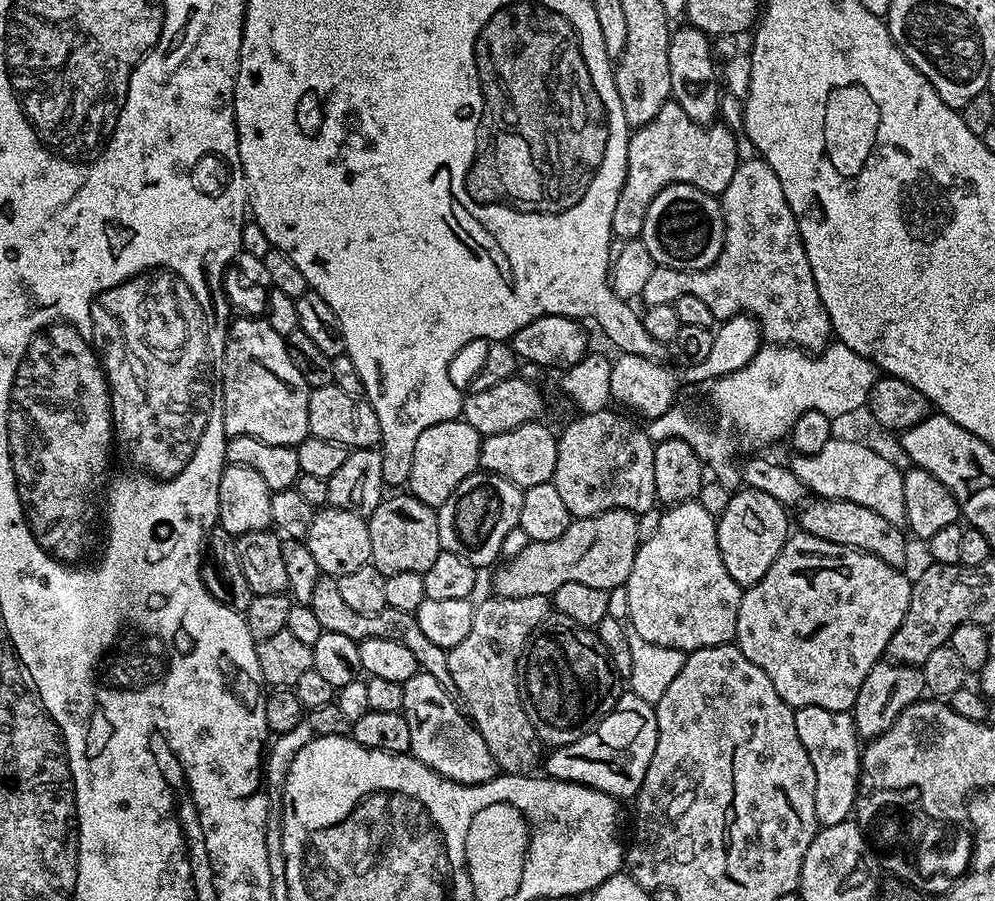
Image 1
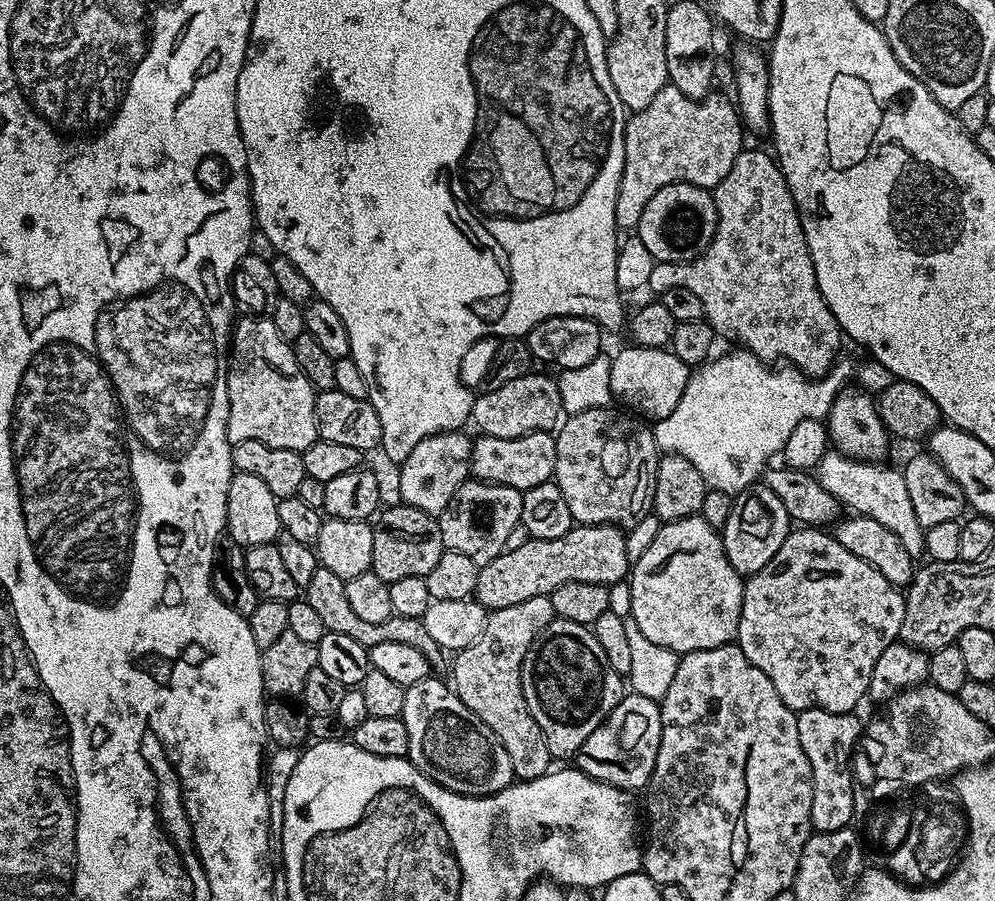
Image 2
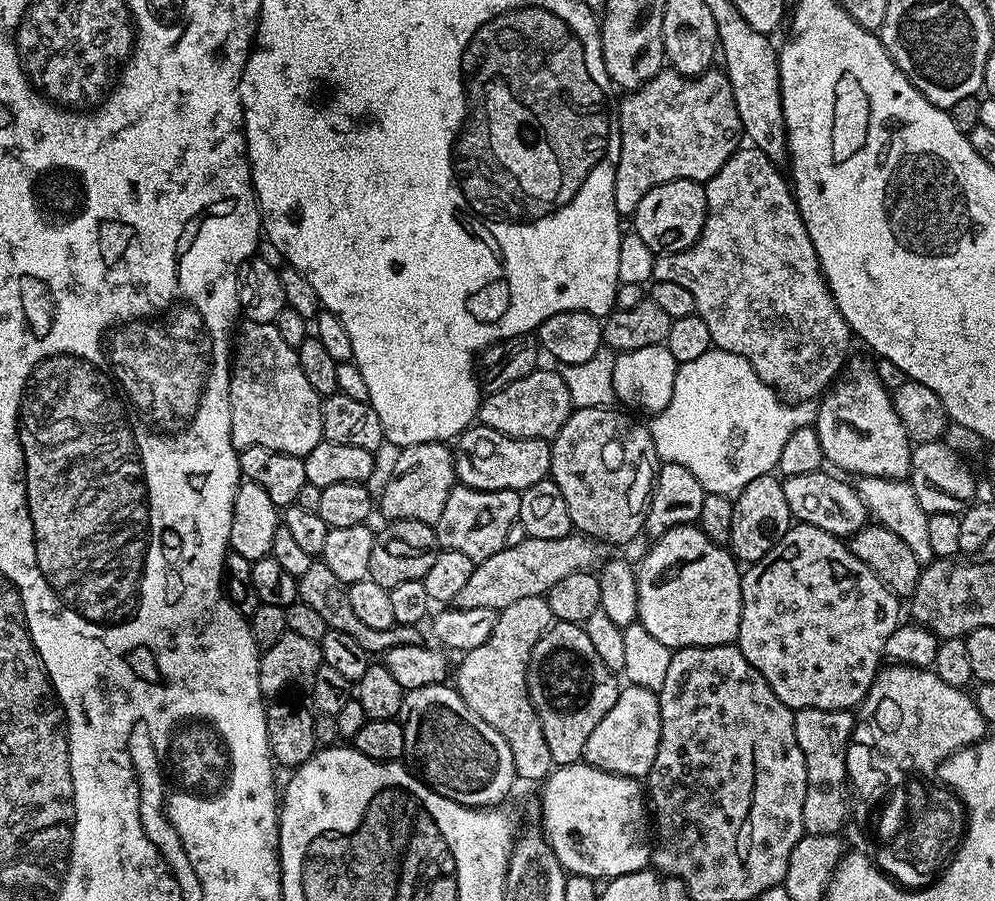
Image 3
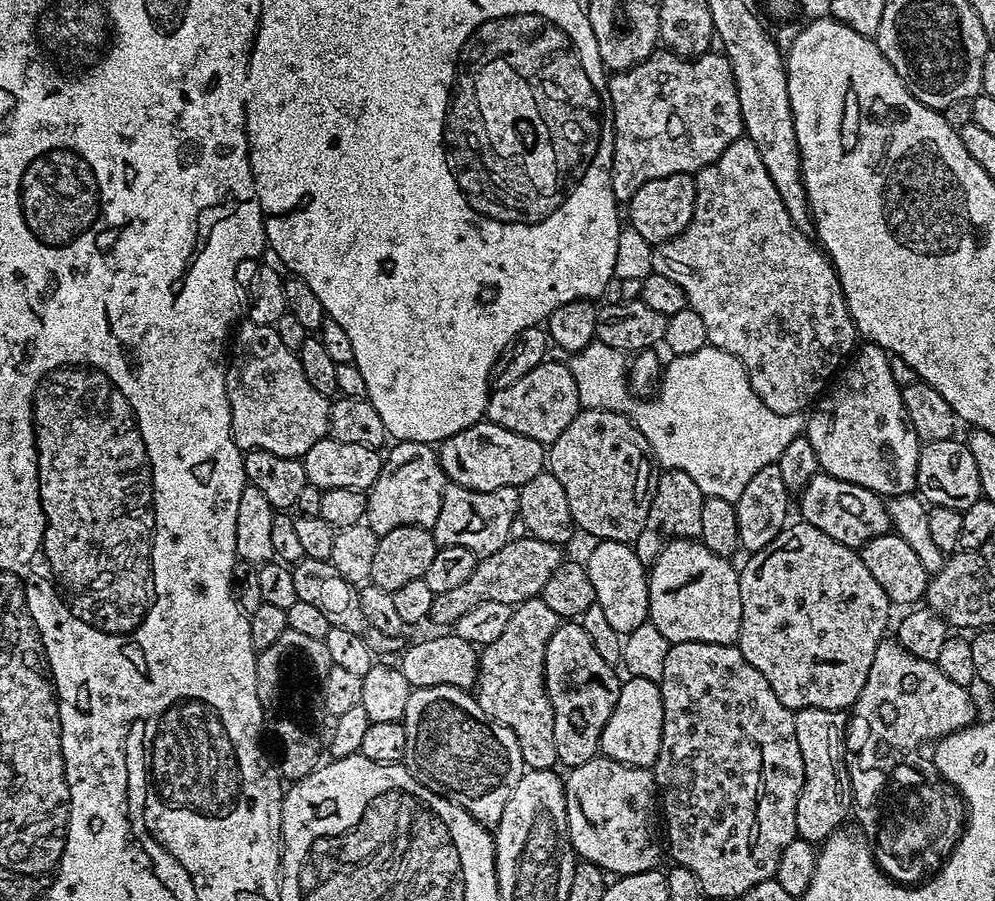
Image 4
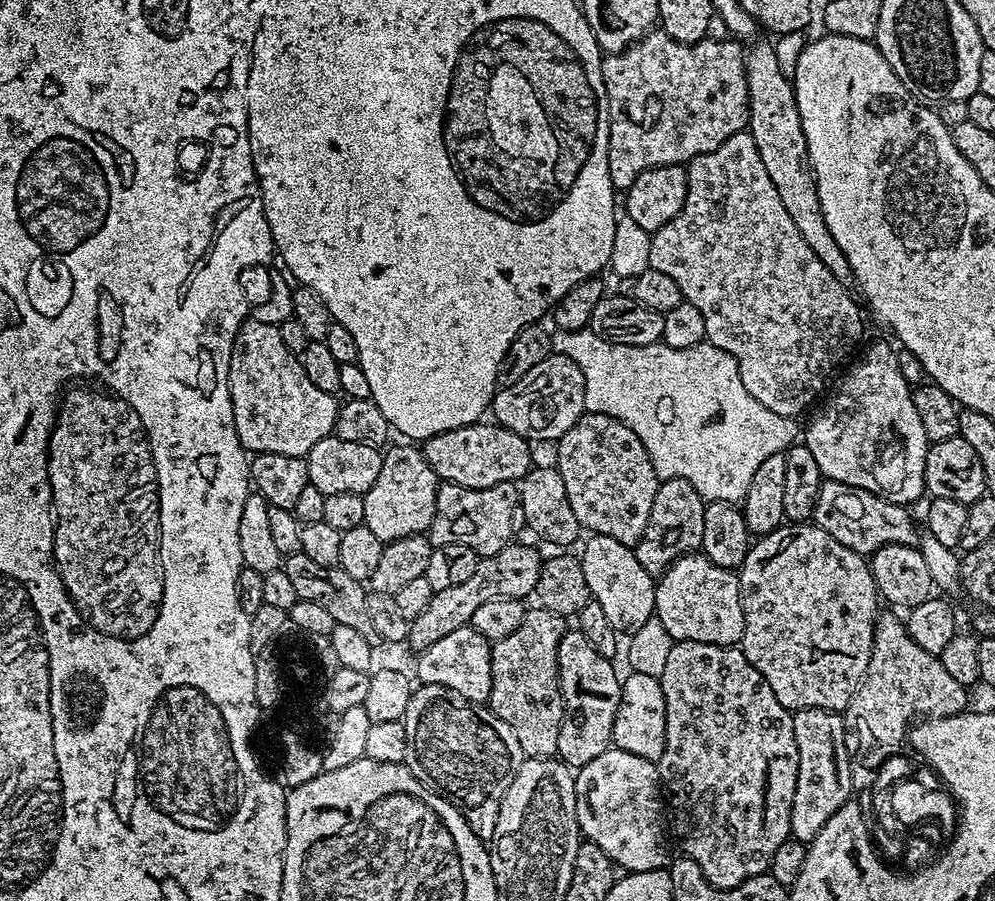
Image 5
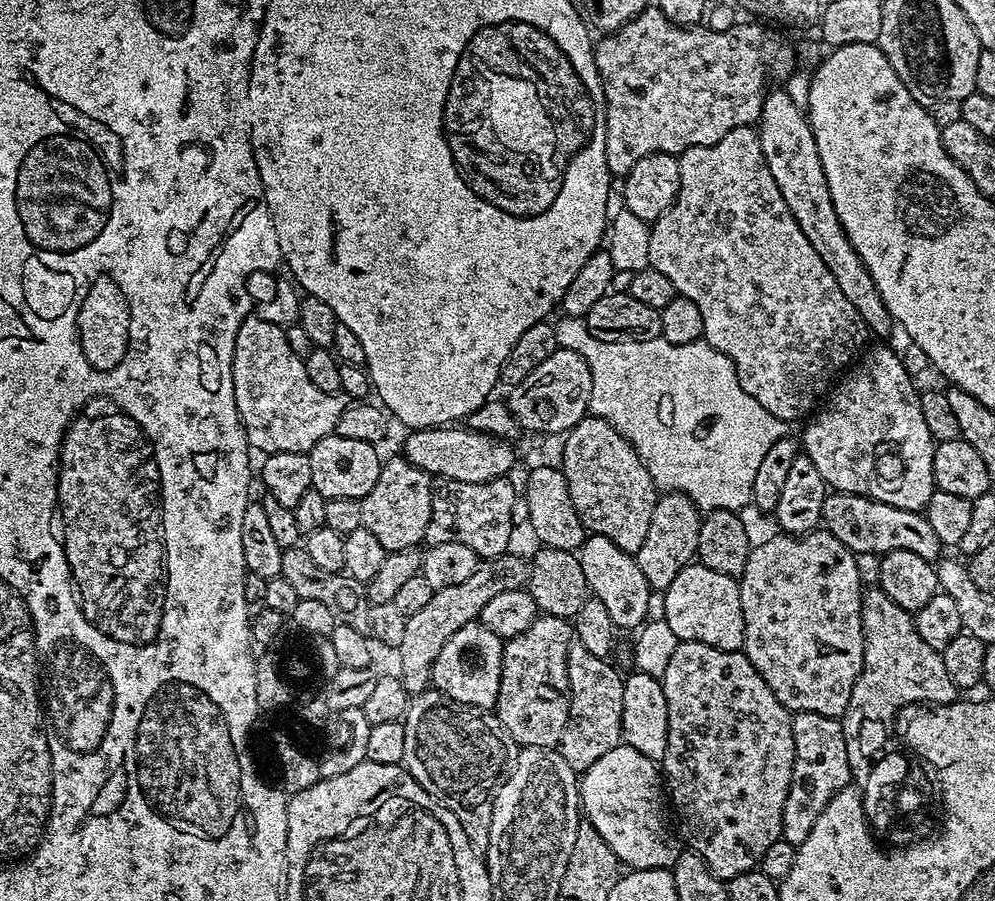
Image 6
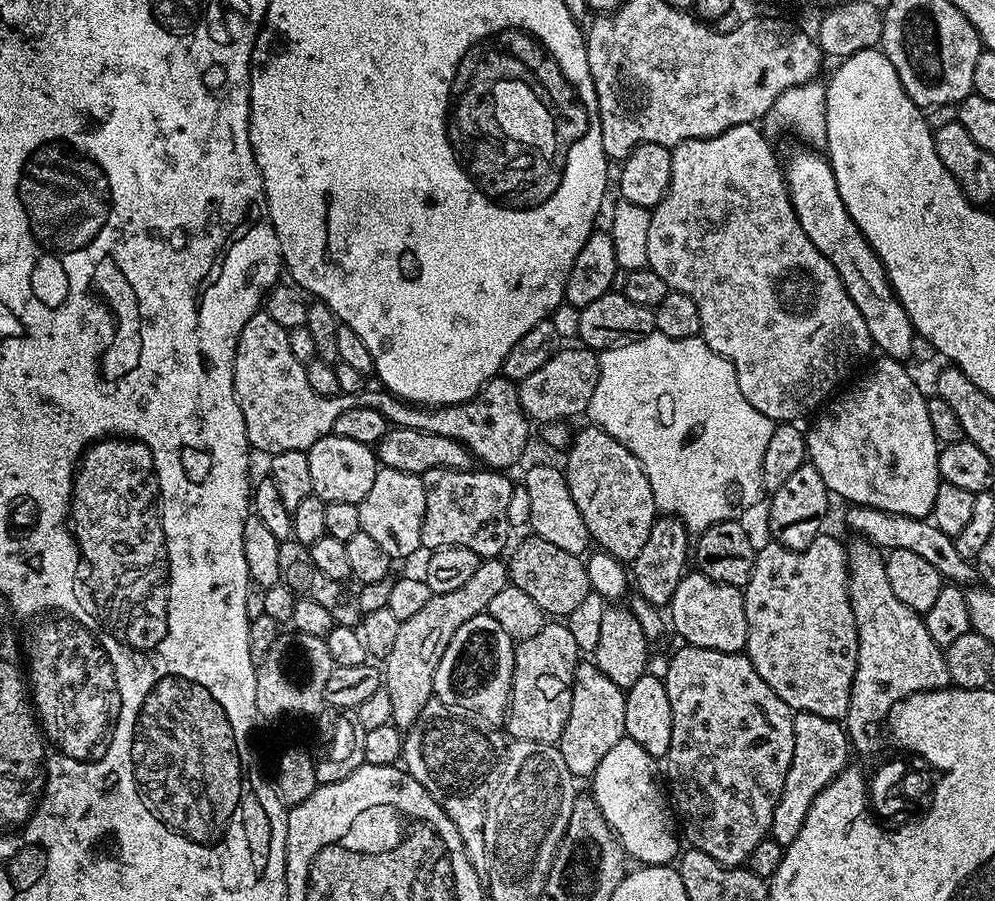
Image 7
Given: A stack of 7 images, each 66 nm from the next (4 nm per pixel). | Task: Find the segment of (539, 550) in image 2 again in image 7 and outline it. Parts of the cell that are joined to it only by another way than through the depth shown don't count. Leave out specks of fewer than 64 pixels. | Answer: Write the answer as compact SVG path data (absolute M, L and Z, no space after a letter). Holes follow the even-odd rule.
M484 558L478 570L474 570L474 575L463 586L458 586L458 590L450 590L450 594L433 594L422 610L401 620L398 638L382 664L382 684L390 694L390 702L394 706L392 723L397 728L411 728L426 702L433 699L434 670L438 670L438 662L442 662L442 654L446 654L446 646L450 646L450 638L454 638L458 626L487 613L490 598L509 584L507 563L500 558Z

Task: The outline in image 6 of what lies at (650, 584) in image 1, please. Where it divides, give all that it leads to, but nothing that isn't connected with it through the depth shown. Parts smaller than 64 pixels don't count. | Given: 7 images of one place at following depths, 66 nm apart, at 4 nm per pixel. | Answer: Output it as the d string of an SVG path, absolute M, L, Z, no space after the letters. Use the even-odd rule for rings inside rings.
M693 562L680 571L678 578L662 594L662 618L679 640L693 640L718 650L738 652L744 647L744 619L737 577L718 574L705 564Z

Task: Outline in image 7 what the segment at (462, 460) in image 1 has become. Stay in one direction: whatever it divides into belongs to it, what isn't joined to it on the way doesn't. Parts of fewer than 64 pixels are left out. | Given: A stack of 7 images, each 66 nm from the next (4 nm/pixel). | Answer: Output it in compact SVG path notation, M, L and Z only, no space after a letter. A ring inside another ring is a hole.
M381 467L374 478L374 486L362 498L360 506L360 530L370 534L382 550L400 562L403 556L412 556L421 551L422 526L426 514L426 490L423 475Z

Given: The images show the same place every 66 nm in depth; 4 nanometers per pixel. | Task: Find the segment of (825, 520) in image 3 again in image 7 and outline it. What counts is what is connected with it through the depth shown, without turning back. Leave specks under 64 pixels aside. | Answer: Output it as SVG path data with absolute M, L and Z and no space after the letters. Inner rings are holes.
M851 505L846 514L846 522L849 528L856 532L861 539L876 545L882 550L904 549L919 554L930 566L938 570L940 576L949 583L967 587L979 581L979 572L975 565L962 558L957 550L955 539L938 530L936 524L923 517L906 515L894 515L892 513L878 511L876 508Z

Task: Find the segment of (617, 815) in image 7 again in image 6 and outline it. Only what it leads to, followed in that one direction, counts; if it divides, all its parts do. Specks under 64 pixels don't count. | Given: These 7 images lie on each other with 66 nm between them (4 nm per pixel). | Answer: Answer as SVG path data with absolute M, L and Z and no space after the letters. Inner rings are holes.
M622 742L585 770L579 777L578 787L587 823L602 834L606 846L614 850L621 865L632 870L671 869L676 863L681 849L676 848L677 841L674 836L672 841L668 833L668 820L664 817L666 788L657 761L646 758L646 754L638 754L634 746Z

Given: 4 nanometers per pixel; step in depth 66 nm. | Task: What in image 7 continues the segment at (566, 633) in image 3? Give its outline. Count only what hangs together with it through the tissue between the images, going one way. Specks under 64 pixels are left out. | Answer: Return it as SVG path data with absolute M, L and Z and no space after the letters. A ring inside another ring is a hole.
M581 662L576 665L576 677L572 683L572 701L570 702L570 718L566 718L566 726L562 730L558 741L558 747L562 758L566 758L566 766L573 774L573 777L590 778L598 770L598 762L606 758L606 754L618 742L626 736L626 702L624 697L625 689L619 688L602 670L598 670L595 663Z

